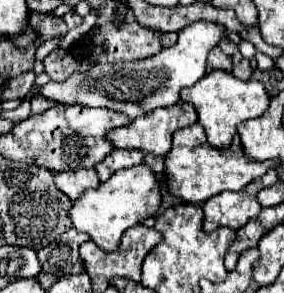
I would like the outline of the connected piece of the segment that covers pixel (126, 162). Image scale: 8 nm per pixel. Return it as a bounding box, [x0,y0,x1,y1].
[95,149,143,181]

